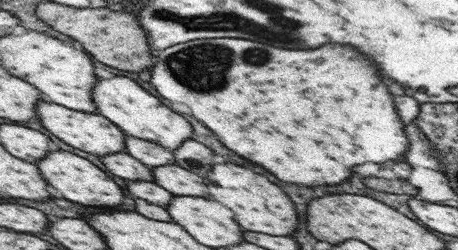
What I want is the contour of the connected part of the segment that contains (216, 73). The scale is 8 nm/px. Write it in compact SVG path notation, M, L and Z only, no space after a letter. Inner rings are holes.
M227 37L194 39L155 55L159 61L151 67L150 82L160 95L175 103L185 103L193 117L211 129L225 147L261 165L285 183L307 187L337 185L351 177L355 165L394 161L411 145L392 95L381 83L377 69L351 47L325 45L299 51L269 47L267 63L267 45Z

